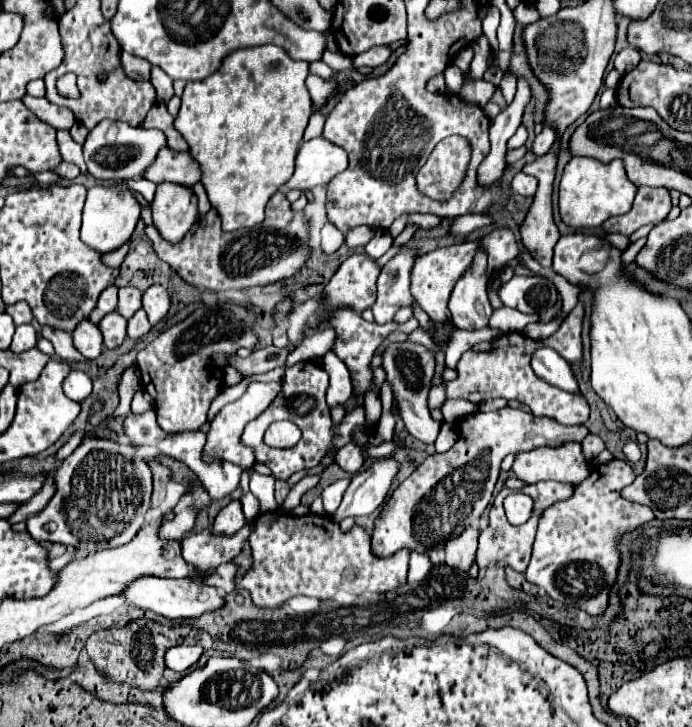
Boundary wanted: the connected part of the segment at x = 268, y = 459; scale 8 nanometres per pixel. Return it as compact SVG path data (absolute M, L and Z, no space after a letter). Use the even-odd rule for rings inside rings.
M297 362L295 366L289 366L285 368L285 376L283 376L283 388L281 392L277 394L277 398L273 400L273 404L261 414L257 416L257 420L251 420L243 434L241 434L241 442L249 448L253 448L255 452L255 462L259 464L265 464L271 468L273 476L277 480L287 480L291 474L299 472L299 470L309 470L309 468L315 468L321 460L321 456L325 454L325 450L329 448L331 444L331 416L329 416L329 408L325 404L325 390L327 390L327 384L329 384L329 376L327 372L315 364L315 362ZM275 420L291 420L295 422L303 436L301 440L289 448L289 450L279 450L279 448L269 448L265 442L263 442L263 434L267 430L267 426Z

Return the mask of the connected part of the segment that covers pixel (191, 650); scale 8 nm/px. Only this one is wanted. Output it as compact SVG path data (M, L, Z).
M175 646L165 654L165 664L175 672L185 672L199 662L201 654L203 654L201 646Z

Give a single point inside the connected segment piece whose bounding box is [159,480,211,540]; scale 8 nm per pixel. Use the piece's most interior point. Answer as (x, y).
(186, 510)

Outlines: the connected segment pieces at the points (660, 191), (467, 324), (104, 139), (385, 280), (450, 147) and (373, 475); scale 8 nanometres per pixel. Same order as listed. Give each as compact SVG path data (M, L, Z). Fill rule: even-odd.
M639 188L637 196L635 196L635 202L633 202L633 208L623 216L615 216L615 218L605 220L603 222L603 232L619 232L623 236L629 236L629 234L633 234L637 228L641 228L645 224L663 222L667 218L669 210L671 210L671 196L669 196L667 188Z
M479 252L469 272L455 284L451 292L449 310L451 310L451 320L457 328L481 330L487 326L493 314L493 308L487 298L489 278L485 276L487 270L485 258L487 258L485 252Z
M101 120L93 130L89 130L83 144L83 156L89 174L99 180L109 182L119 182L127 178L137 180L145 172L145 168L155 160L161 146L165 146L165 134L159 130L145 130L141 126L133 128L125 122Z
M405 250L393 256L381 268L377 280L377 300L371 308L377 324L391 322L401 306L413 302L413 296L409 292L409 270L413 266L413 260L415 260L415 252Z
M463 136L441 140L431 152L427 164L417 172L417 188L431 200L449 200L465 180L471 148Z
M385 458L385 460L377 460L375 464L371 464L369 468L357 472L353 478L351 478L351 484L339 504L339 508L329 514L329 518L339 524L343 518L359 518L359 516L367 516L371 514L373 510L377 510L389 488L391 488L391 482L397 474L397 462L391 460L391 458Z

